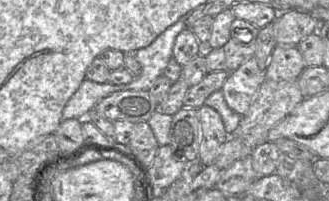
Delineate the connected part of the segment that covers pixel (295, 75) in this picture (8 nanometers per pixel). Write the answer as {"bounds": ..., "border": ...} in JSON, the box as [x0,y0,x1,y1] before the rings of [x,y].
{"bounds":[265,45,306,81],"border":[[[276,45],[265,68],[265,78],[274,81],[298,80],[306,68],[297,46]]]}

